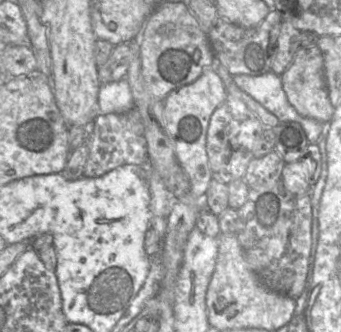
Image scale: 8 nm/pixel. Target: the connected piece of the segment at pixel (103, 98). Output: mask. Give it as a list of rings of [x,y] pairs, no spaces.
[[[126,78],[100,85],[98,94],[98,113],[123,114],[134,108],[134,101]]]

